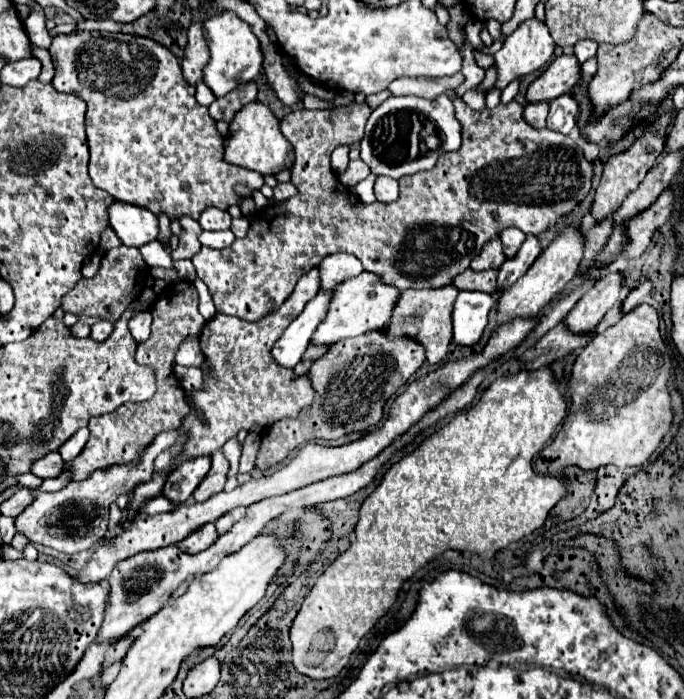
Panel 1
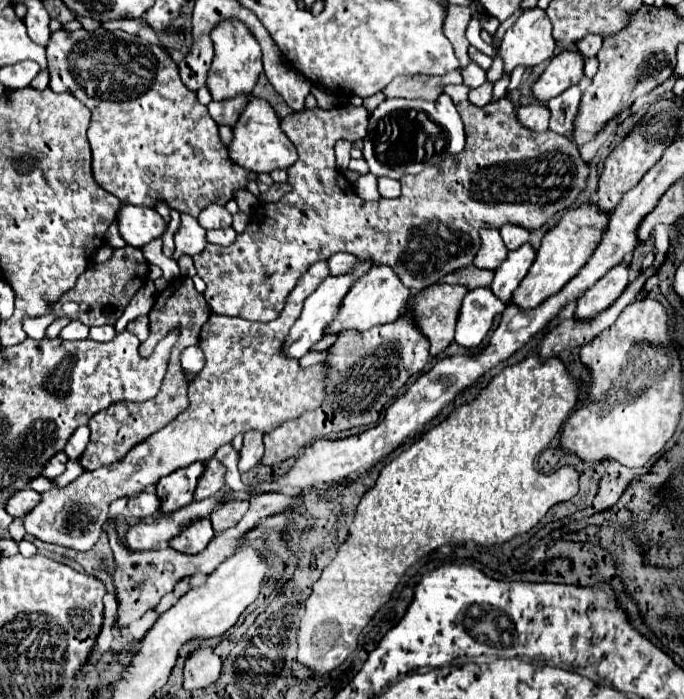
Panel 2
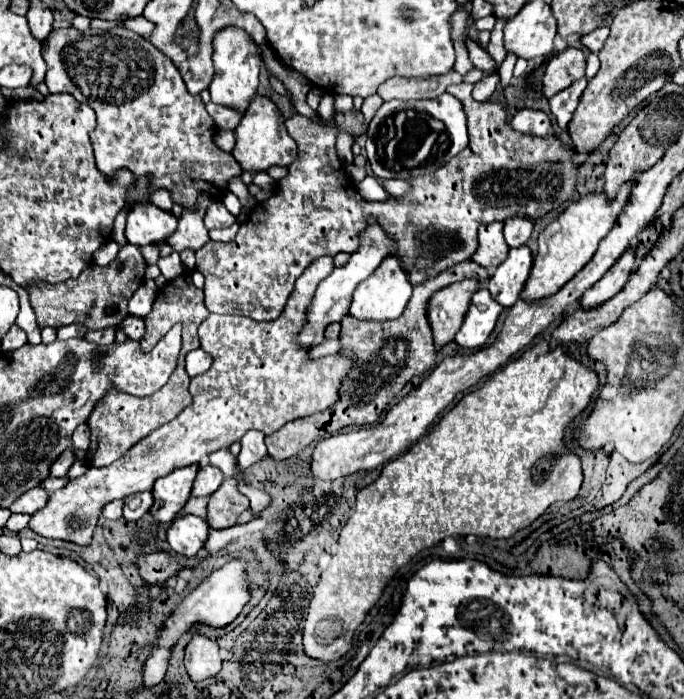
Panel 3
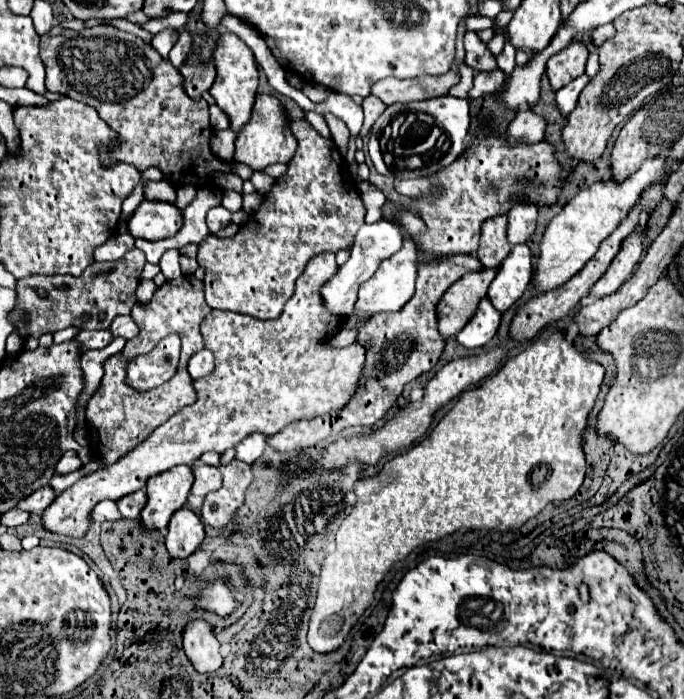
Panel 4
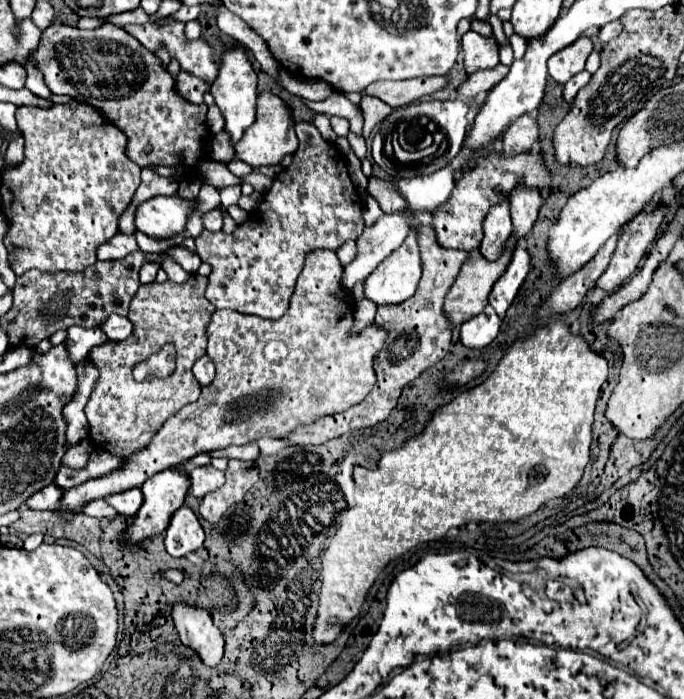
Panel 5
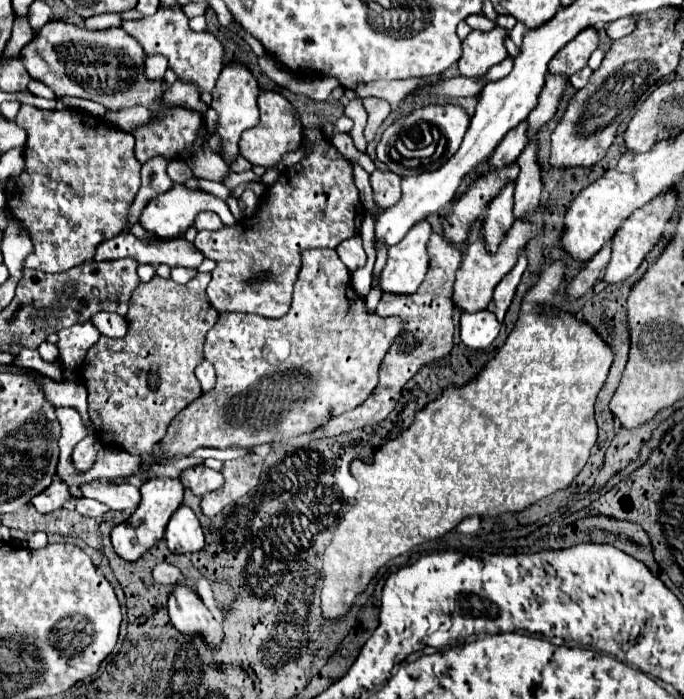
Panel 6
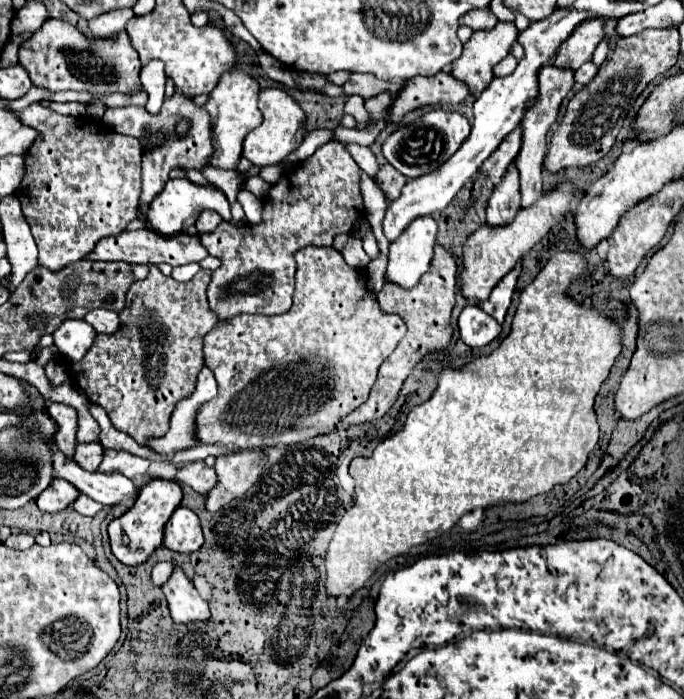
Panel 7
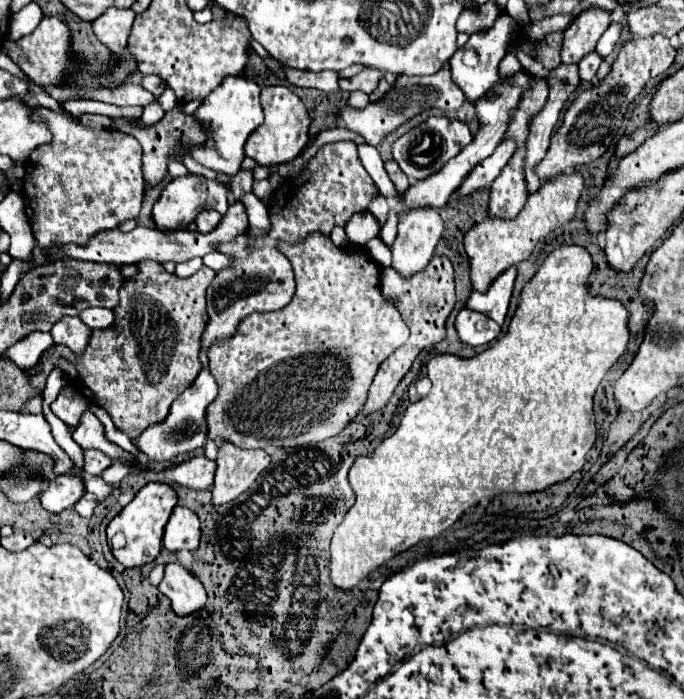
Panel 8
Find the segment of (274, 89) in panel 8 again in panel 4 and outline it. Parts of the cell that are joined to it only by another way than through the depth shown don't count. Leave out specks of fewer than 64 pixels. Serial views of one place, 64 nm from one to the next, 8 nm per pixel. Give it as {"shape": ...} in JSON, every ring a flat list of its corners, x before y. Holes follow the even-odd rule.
{"shape":[[258,94,254,108,252,108,252,120,248,124,244,124,244,128,240,128,240,132,238,132,234,160,250,166,252,170,264,170,266,166,276,164,276,162,288,164,296,152,296,138,292,136,290,130,286,130,286,124,288,124,288,120,286,120,286,114,284,114,280,102,272,96]]}

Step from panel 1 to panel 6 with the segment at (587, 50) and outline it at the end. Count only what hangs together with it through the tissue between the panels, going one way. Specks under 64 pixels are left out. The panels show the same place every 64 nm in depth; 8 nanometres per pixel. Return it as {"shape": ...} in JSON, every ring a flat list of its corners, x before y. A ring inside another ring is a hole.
{"shape":[[628,16,628,18,620,18,620,20,614,20,612,24,608,24,606,34,608,34,610,40,616,40,616,38,630,34,632,30,634,30,634,20]]}

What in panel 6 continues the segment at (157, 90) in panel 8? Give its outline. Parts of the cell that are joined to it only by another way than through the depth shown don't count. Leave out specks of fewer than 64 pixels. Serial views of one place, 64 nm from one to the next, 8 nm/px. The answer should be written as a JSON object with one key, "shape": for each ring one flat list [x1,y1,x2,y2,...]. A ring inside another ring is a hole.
{"shape":[[150,56,146,60,146,76,148,78,162,80,166,68,168,68,168,60,164,60,164,56]]}

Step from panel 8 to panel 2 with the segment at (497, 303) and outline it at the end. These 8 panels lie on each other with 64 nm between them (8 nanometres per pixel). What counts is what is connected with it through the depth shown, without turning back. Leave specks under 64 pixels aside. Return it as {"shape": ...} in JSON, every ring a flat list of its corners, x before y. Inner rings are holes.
{"shape":[[524,244,518,250,510,252,508,258,504,260,504,264,500,264,494,270,494,280,490,286,494,296,500,298,504,304,508,304,512,292,518,288,518,284,526,276,534,258,536,258,536,250,532,248,532,244]]}

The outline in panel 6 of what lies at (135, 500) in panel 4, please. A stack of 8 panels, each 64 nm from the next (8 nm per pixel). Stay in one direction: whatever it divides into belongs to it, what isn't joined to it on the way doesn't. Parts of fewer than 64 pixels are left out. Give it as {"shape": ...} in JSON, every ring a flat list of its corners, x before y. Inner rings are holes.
{"shape":[[94,480,82,486,82,492,86,498,94,498,102,504,106,504,112,510,120,512,134,512,140,504,140,490,132,486,130,482,106,482,106,480]]}

